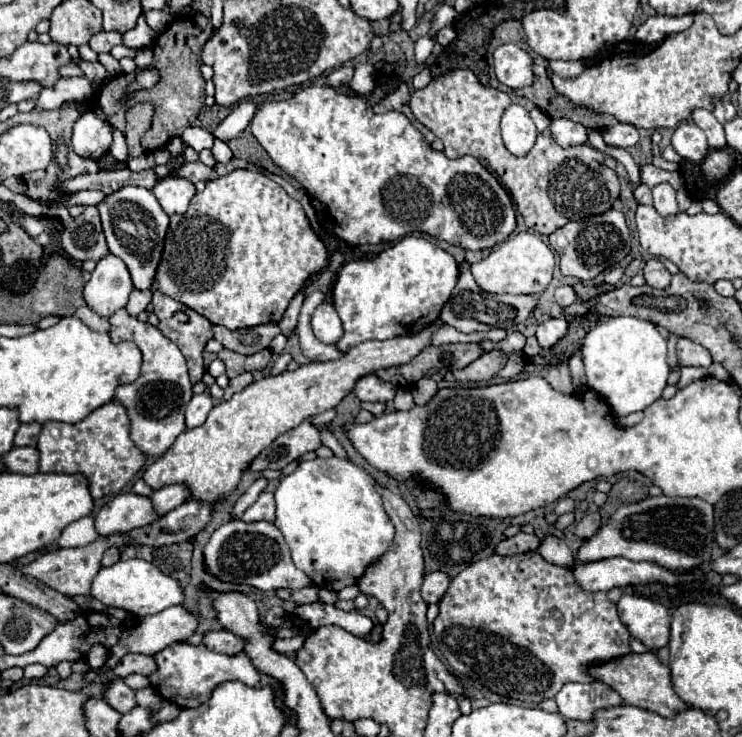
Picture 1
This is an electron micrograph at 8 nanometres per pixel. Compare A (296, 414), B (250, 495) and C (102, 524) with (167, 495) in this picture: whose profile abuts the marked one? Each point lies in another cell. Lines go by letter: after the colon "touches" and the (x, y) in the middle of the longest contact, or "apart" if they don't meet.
A: touches (176, 483)
B: apart
C: touches (153, 507)

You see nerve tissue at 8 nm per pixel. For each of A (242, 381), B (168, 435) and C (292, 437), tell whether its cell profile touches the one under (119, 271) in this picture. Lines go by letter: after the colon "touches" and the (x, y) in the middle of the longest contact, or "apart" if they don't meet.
A: apart
B: touches (115, 311)
C: apart

